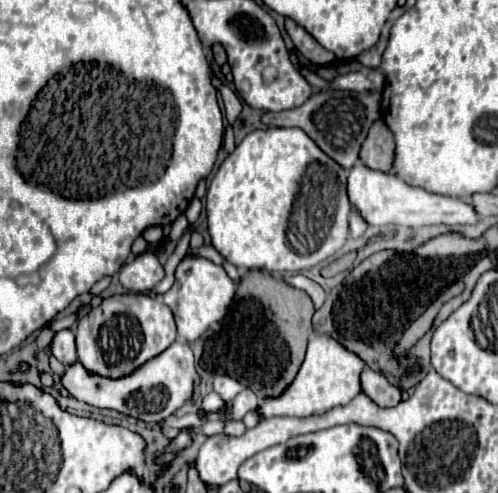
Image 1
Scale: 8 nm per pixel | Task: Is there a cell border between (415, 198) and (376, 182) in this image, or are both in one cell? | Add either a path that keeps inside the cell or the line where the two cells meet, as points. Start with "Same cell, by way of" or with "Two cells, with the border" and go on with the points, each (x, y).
Same cell, by way of (395, 193)

